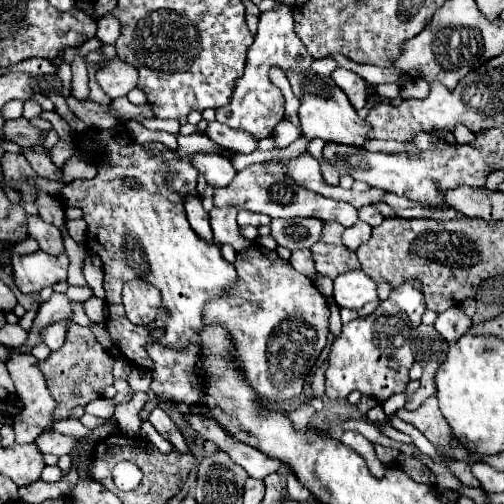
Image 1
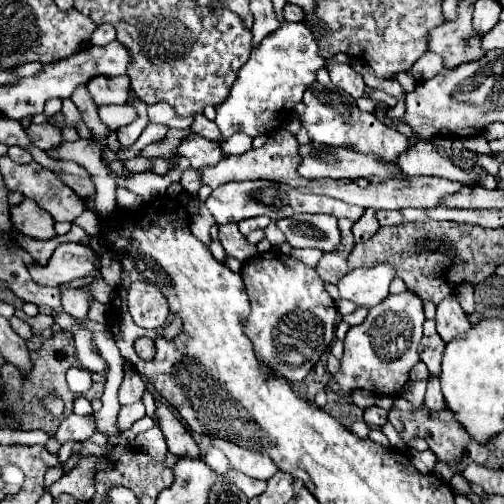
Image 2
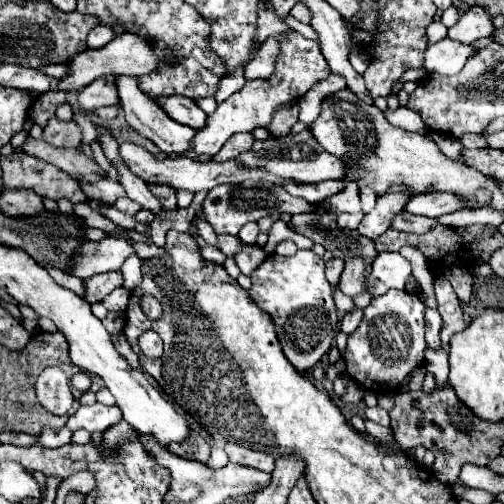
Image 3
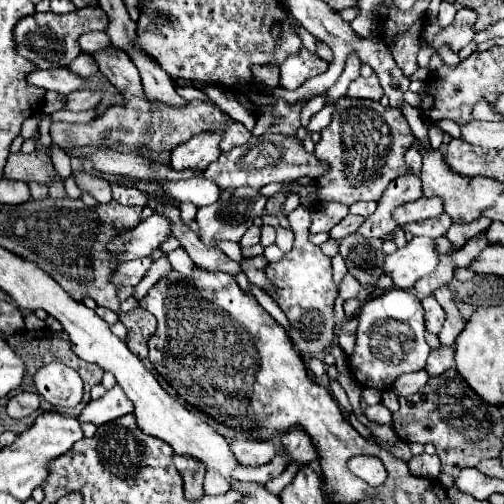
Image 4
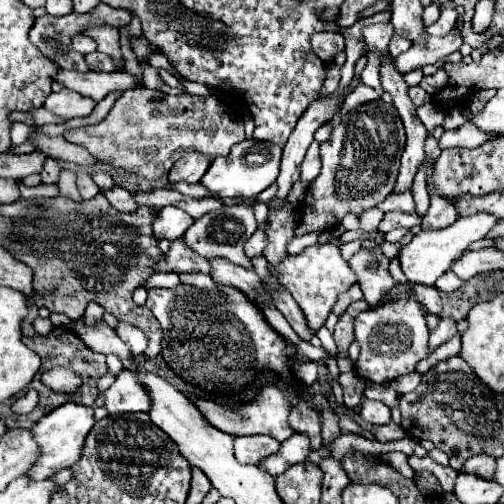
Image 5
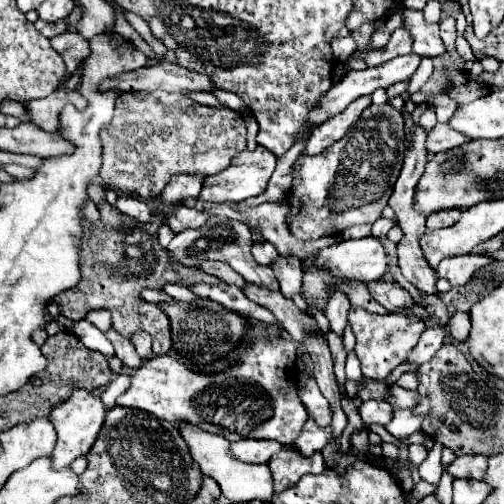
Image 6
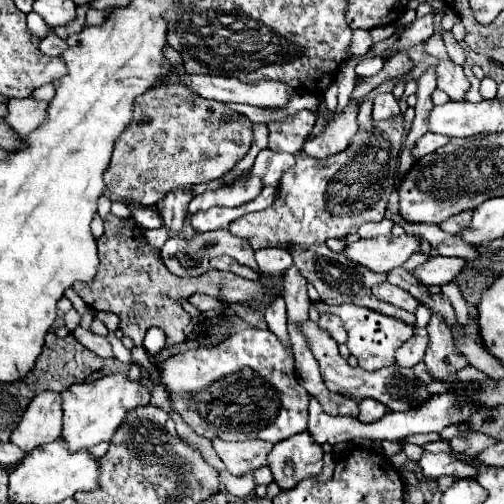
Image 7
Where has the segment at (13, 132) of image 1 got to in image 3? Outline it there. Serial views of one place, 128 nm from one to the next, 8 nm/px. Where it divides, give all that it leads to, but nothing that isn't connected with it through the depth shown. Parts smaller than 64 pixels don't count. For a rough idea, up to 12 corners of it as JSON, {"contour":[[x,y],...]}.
{"contour":[[50,118],[42,138],[56,148],[76,148],[82,140],[74,122]]}

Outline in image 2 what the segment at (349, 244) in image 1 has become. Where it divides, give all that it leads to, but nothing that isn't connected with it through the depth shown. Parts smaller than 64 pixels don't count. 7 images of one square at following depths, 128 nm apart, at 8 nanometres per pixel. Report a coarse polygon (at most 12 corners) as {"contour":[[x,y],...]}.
{"contour":[[364,210],[354,222],[352,234],[356,242],[366,242],[376,234],[380,224],[374,212]]}

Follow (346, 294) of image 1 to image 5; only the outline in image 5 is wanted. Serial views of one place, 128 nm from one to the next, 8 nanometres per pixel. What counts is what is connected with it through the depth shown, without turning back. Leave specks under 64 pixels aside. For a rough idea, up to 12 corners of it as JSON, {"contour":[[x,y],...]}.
{"contour":[[478,212],[422,230],[398,254],[408,284],[434,282],[496,222]]}

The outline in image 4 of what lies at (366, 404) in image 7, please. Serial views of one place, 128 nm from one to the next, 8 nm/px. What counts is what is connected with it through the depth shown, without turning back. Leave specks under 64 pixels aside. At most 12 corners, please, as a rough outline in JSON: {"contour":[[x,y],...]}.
{"contour":[[384,404],[364,410],[370,422],[390,424],[392,414]]}

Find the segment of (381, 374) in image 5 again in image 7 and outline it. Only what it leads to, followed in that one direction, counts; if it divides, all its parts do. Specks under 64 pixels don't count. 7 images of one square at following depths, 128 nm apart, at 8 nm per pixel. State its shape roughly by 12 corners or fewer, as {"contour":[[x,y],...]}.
{"contour":[[316,304],[336,312],[348,350],[368,372],[392,366],[412,326],[358,304]]}

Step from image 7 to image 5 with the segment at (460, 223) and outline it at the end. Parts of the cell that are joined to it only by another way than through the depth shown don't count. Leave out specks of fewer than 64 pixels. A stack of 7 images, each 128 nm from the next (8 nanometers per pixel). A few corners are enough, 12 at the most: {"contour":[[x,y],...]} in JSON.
{"contour":[[429,193],[430,206],[422,230],[440,230],[456,222],[446,198]]}

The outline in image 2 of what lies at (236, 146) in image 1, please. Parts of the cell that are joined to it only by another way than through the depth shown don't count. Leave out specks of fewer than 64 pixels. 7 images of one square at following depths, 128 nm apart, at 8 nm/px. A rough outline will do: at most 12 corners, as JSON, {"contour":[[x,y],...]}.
{"contour":[[204,114],[194,116],[198,136],[218,142],[222,138],[218,126]]}

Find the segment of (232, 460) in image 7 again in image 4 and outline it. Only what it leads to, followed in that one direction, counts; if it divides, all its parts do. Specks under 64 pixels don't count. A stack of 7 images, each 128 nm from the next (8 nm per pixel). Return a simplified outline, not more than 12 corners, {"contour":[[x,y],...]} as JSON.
{"contour":[[248,438],[232,442],[240,464],[268,464],[278,452],[274,442]]}

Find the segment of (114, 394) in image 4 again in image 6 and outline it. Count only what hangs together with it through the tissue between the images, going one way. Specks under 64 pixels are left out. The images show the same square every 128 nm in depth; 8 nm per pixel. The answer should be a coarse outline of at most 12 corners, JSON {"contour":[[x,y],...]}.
{"contour":[[262,338],[222,374],[172,356],[116,406],[224,436],[292,444],[308,412],[298,344]]}

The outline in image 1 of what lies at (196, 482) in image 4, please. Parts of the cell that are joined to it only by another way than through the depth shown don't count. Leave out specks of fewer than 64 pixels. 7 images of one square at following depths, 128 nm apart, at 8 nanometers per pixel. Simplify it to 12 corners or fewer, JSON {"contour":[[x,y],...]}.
{"contour":[[156,406],[150,412],[150,424],[174,444],[186,452],[186,440],[178,432],[170,416]]}

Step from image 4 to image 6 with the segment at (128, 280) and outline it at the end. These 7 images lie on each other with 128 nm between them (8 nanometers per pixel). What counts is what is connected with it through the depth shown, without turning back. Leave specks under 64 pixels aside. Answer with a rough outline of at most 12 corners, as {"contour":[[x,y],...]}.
{"contour":[[202,262],[200,270],[226,284],[246,282],[224,262]]}

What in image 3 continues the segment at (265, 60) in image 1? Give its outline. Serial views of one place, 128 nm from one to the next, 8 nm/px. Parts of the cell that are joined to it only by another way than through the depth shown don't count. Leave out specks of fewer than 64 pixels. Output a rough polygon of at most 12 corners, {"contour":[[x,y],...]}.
{"contour":[[278,38],[266,80],[246,80],[198,130],[192,150],[216,154],[236,132],[274,112],[330,76],[314,40]]}

